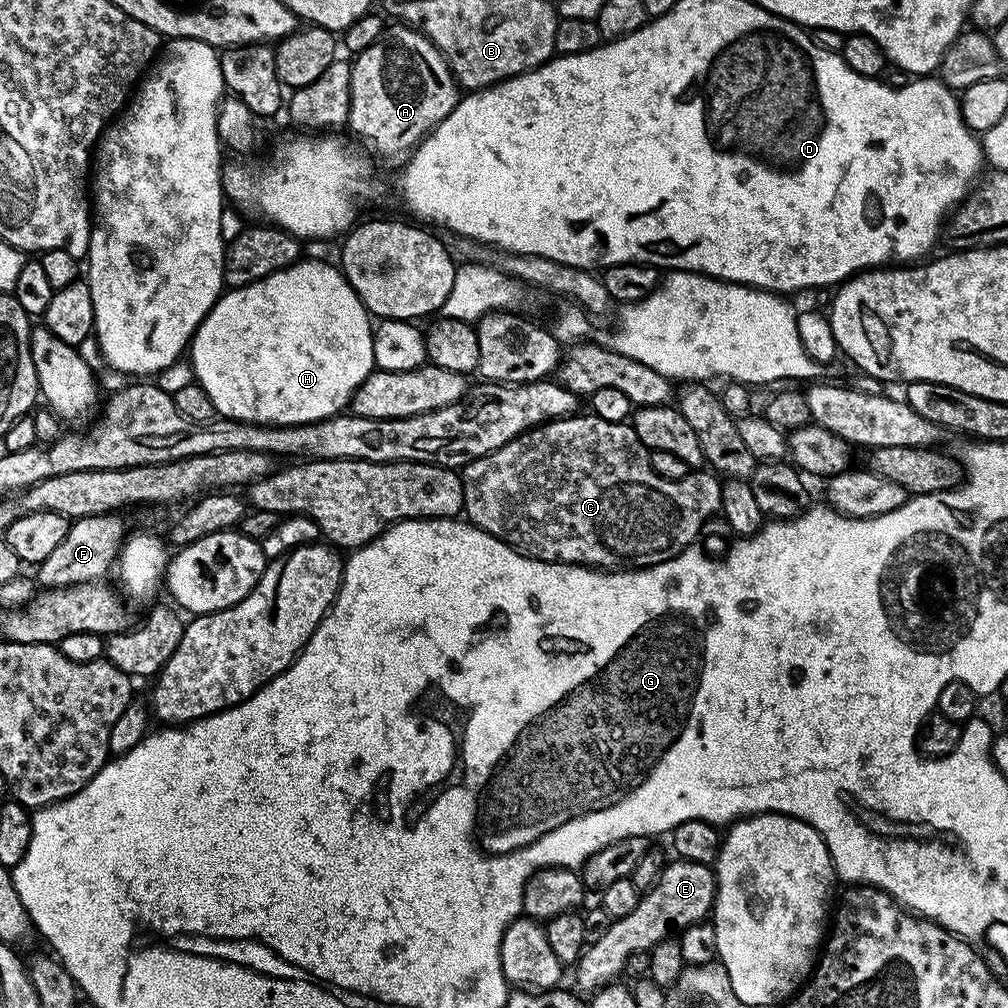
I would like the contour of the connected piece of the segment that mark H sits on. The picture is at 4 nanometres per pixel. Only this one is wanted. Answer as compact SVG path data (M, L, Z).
M301 258L288 268L272 272L258 282L225 291L208 311L204 321L196 327L196 335L190 341L190 363L194 380L202 386L202 390L206 390L206 394L210 394L210 402L214 402L217 413L223 419L241 420L247 424L313 424L319 420L329 420L331 416L343 413L351 405L352 396L358 386L362 386L364 379L374 371L374 320L344 277L343 271L335 263L332 264L327 264L324 260Z

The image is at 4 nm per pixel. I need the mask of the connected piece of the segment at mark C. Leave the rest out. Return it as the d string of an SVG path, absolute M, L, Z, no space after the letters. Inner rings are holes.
M573 414L563 417L562 422L557 423L555 427L548 424L539 424L537 428L532 429L530 432L525 432L524 435L519 436L516 440L511 440L509 444L503 444L498 450L494 450L482 458L464 465L460 472L460 481L464 487L463 515L468 523L486 530L494 538L512 545L516 551L523 552L534 560L551 560L561 564L582 564L589 568L599 568L601 570L652 568L655 564L666 562L678 555L679 552L683 552L685 548L695 541L692 539L697 539L700 536L704 523L719 513L721 481L708 470L693 471L691 474L683 476L680 480L662 478L658 474L654 474L652 468L646 467L650 450L640 441L631 423L606 422L594 414L588 415L589 417L580 415ZM616 448L620 451L621 462L624 464L632 463L632 468L636 471L632 476L632 484L628 480L616 480L616 472L612 469L616 464Z

